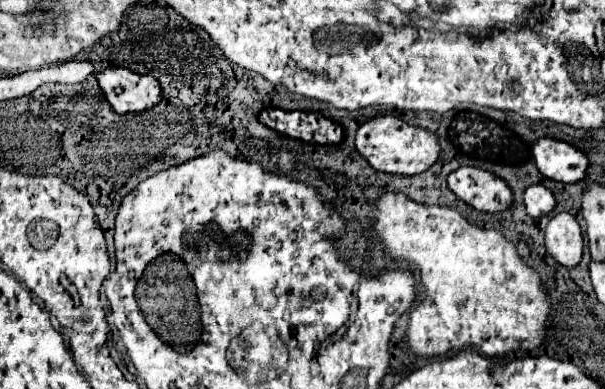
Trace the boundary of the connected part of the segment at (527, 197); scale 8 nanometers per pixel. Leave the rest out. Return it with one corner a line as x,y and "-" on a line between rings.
543,184
529,186
525,190
525,194
523,194
523,202
525,202
527,214
533,216
533,218
539,218
539,216
549,214
553,210
553,206
555,206
553,192
549,188
545,188

